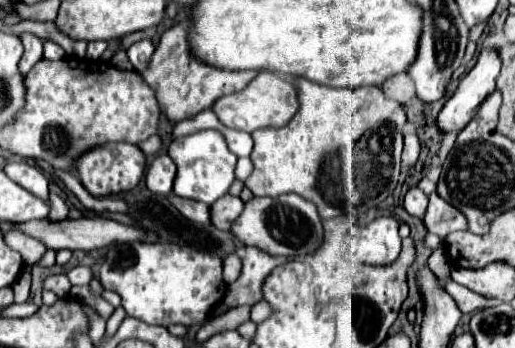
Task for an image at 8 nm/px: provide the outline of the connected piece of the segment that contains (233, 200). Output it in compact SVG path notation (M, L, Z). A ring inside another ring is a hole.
M227 193L221 201L211 205L211 223L221 231L229 231L231 223L241 215L241 211L243 211L243 201Z

